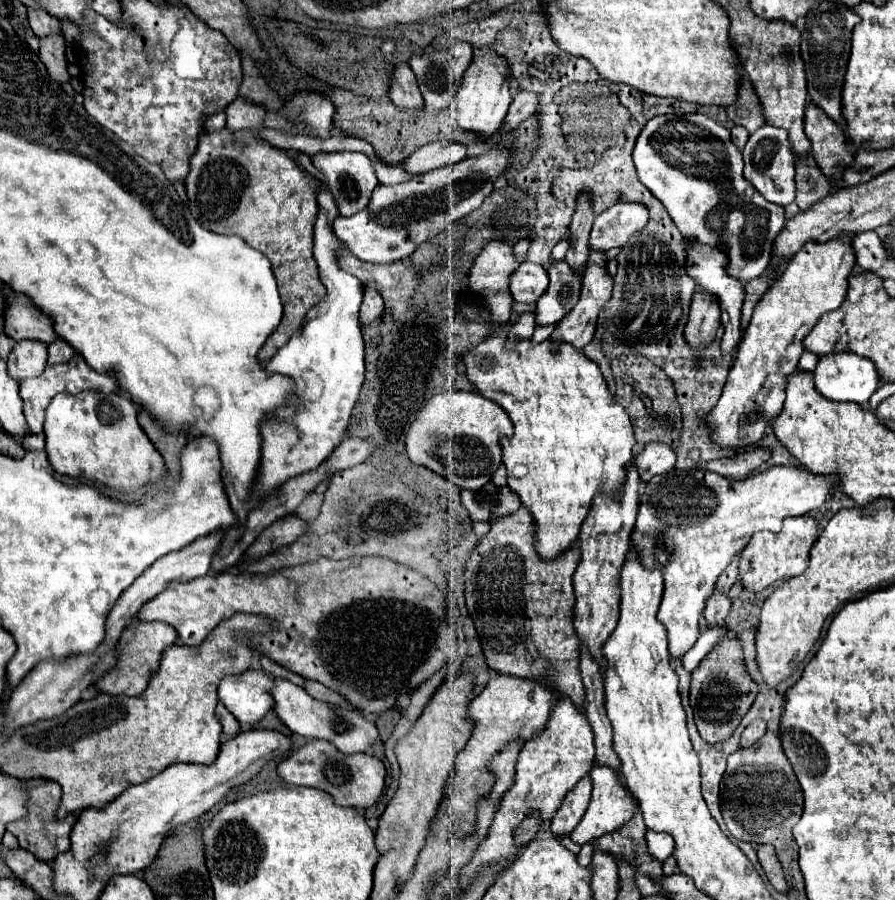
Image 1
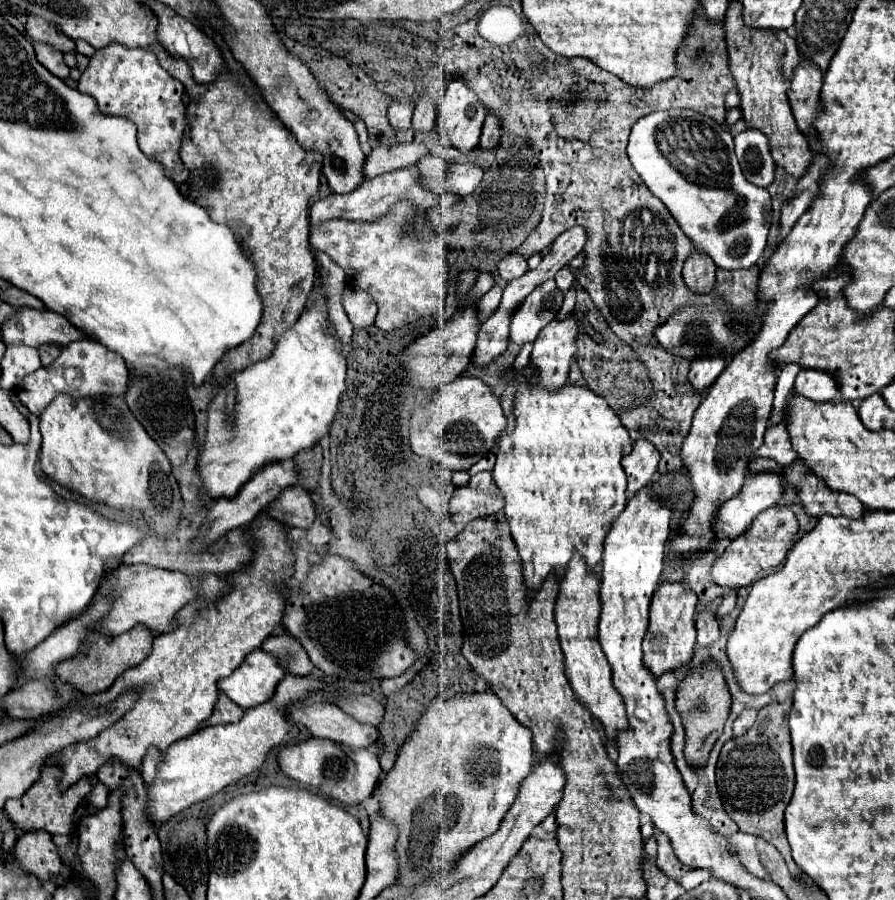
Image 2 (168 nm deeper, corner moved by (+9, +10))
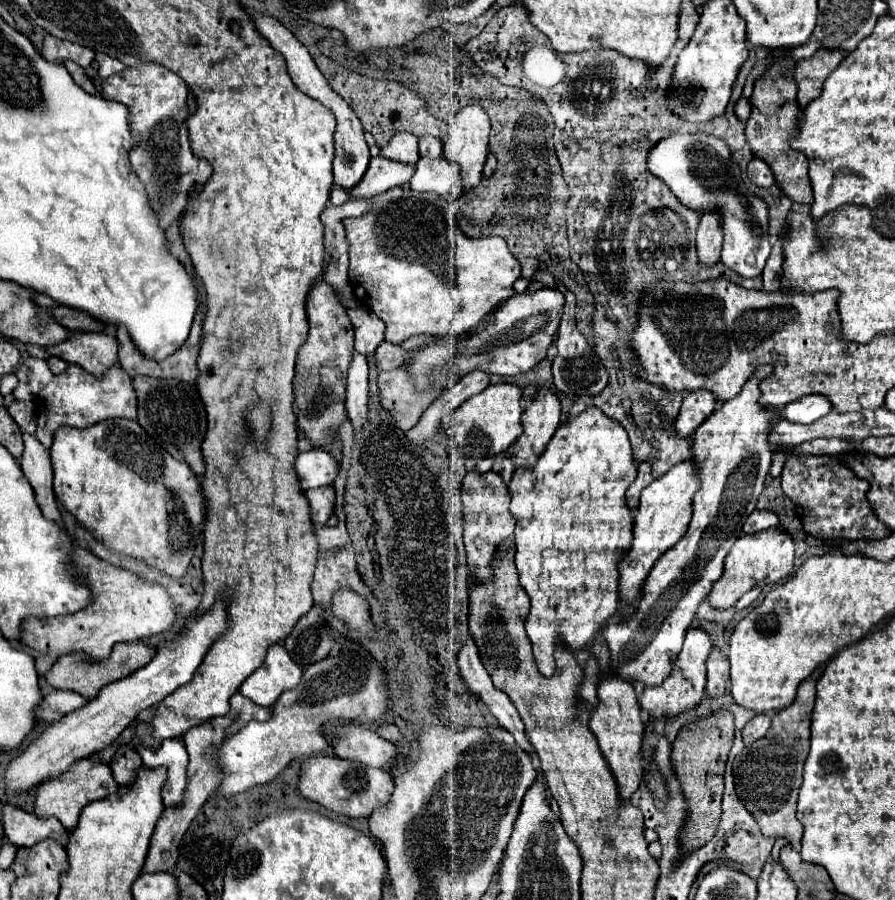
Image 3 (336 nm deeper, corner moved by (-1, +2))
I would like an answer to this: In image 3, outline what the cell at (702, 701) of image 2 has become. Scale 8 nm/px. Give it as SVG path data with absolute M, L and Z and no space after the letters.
M715 711L709 717L701 717L693 725L685 725L673 741L673 767L681 781L683 793L689 801L689 821L685 823L681 843L685 849L695 849L713 837L721 817L721 795L723 795L723 771L725 761L733 745L733 713Z

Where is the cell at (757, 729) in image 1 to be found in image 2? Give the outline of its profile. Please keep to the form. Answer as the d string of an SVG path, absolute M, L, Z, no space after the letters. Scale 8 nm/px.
M755 709L743 711L743 713L735 719L735 723L733 723L733 733L735 733L735 737L739 737L739 735L743 735L747 729L751 729L751 725L755 723L755 717L757 717L757 711L755 711Z

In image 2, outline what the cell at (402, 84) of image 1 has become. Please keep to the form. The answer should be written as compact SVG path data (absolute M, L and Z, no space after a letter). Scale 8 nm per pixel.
M395 99L389 107L389 125L397 131L405 131L411 127L411 115L413 115L413 101L411 99Z

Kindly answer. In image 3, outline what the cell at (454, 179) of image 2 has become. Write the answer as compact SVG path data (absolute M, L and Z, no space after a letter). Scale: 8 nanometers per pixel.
M421 157L409 185L413 191L437 193L449 201L459 201L465 193L459 167L445 157Z

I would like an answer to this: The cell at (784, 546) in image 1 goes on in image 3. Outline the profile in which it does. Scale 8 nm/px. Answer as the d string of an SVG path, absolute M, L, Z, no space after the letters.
M765 529L751 535L741 535L729 555L725 557L725 569L721 579L713 585L709 593L709 603L715 609L729 609L735 601L753 587L765 587L777 583L779 579L787 577L793 571L793 555L795 555L795 541L783 529Z

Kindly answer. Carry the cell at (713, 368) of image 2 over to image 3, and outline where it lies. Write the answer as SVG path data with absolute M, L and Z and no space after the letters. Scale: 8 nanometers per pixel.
M697 389L693 393L685 393L679 417L675 421L675 429L681 437L691 437L693 431L711 415L717 401L715 395L707 389Z

